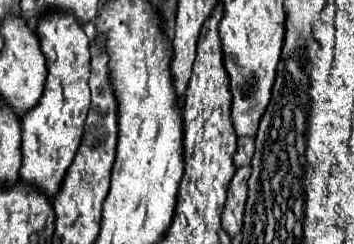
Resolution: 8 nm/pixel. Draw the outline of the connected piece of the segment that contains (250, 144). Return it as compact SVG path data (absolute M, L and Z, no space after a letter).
M238 139L238 151L234 155L236 167L250 165L252 155L254 155L254 139Z

